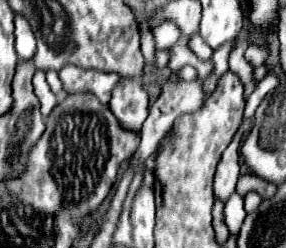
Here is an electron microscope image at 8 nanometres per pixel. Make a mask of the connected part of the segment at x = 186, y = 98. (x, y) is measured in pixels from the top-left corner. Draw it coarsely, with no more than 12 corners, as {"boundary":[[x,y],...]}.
{"boundary":[[201,81],[165,83],[141,129],[141,145],[129,167],[145,159],[181,113],[203,107]]}

